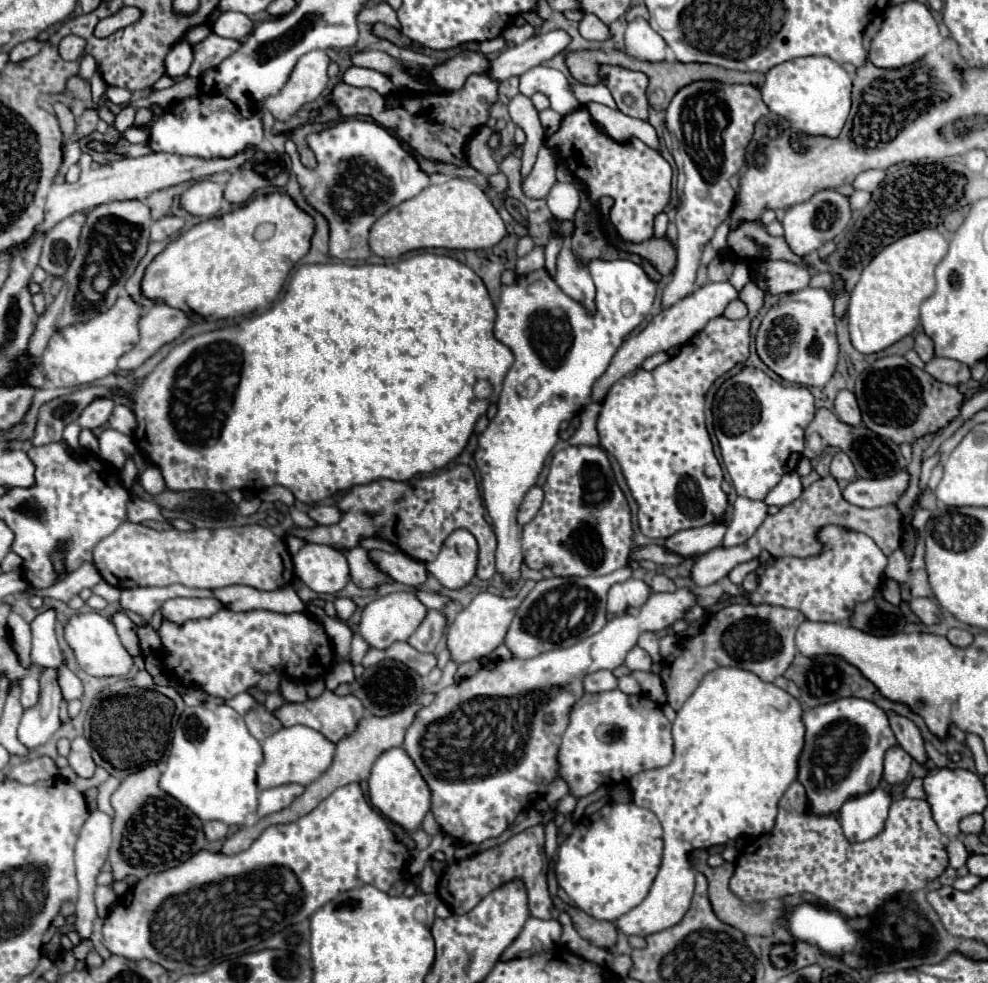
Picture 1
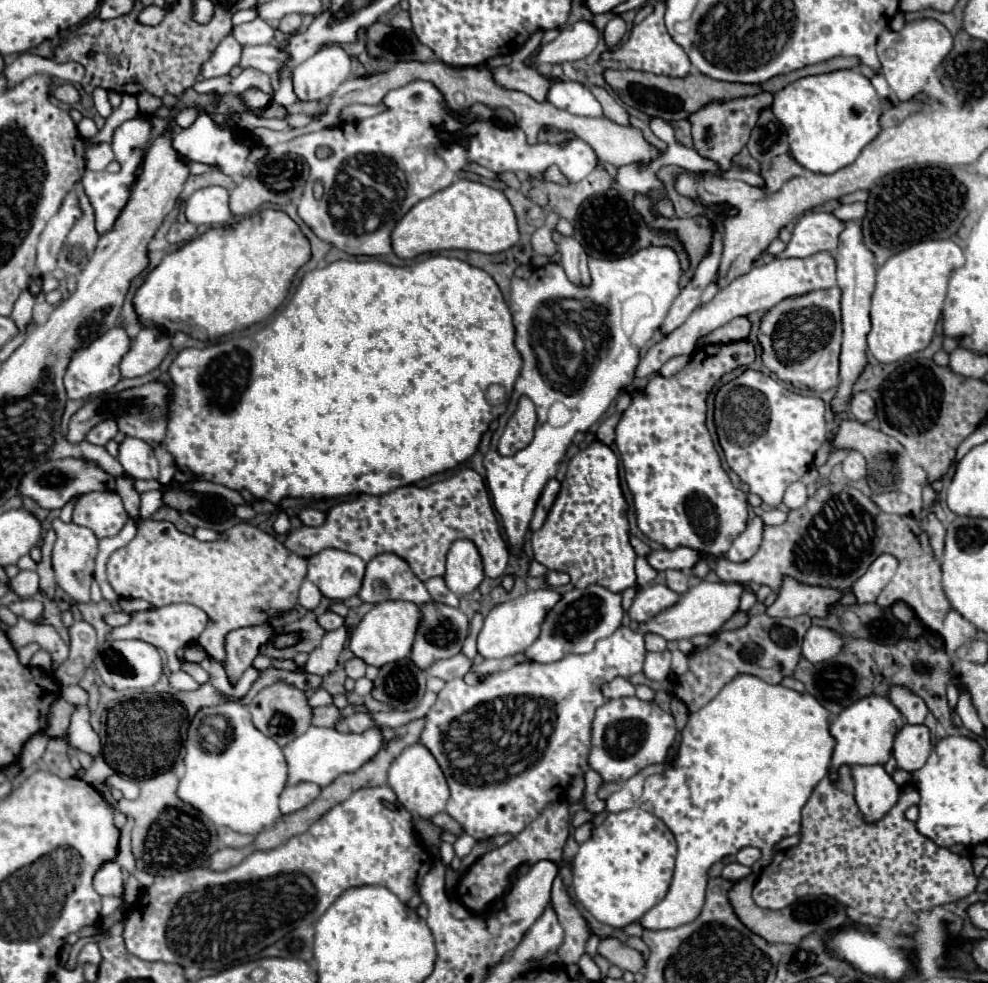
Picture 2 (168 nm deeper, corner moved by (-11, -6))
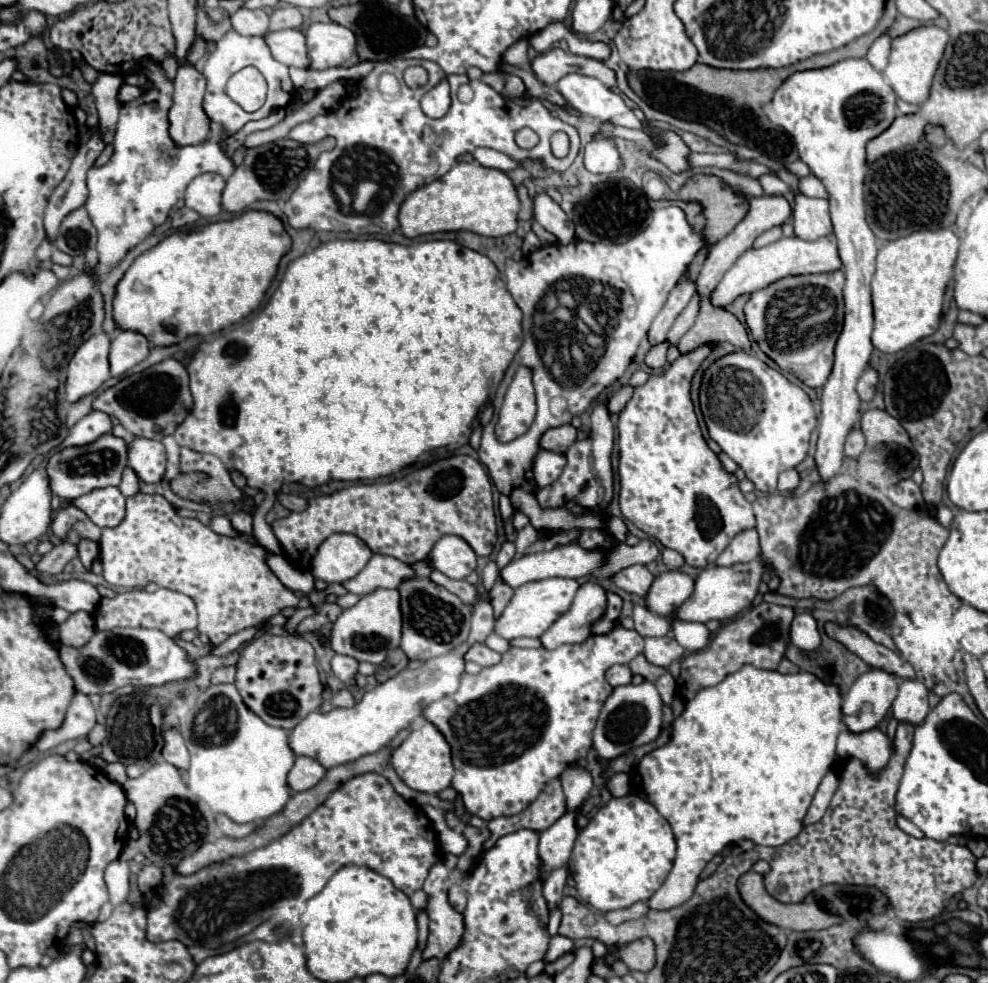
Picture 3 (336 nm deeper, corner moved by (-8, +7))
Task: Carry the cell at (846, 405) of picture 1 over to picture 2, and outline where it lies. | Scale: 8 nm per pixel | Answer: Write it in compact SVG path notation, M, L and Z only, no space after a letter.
M855 393L853 401L849 405L851 415L859 421L859 423L869 423L875 417L875 401L869 393Z

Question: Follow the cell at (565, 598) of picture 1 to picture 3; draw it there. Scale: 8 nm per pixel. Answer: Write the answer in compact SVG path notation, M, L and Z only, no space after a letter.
M584 582L568 612L564 612L542 636L542 646L554 650L562 644L584 642L590 636L590 628L606 612L606 592L596 582Z

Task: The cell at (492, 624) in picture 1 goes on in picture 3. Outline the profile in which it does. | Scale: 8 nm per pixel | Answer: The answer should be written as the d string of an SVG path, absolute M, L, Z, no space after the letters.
M548 578L548 580L538 580L538 582L528 582L522 584L520 588L514 590L514 596L506 604L504 612L494 620L494 634L512 640L518 636L532 636L538 638L544 630L552 626L552 622L564 614L578 590L578 582L572 578Z

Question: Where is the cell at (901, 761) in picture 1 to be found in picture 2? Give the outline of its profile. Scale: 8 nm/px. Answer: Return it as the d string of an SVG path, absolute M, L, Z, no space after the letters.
M905 723L895 737L893 755L897 759L897 767L913 773L921 769L931 753L931 731L927 725L911 725Z

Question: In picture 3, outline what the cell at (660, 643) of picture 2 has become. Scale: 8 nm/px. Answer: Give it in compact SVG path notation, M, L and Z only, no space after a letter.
M634 606L634 628L640 636L666 636L670 630L670 622L662 616L656 616L654 612L646 610L644 606Z

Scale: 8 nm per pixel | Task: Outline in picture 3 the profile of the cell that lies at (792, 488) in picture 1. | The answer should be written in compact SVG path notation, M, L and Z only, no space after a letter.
M786 470L778 478L778 492L792 492L800 486L800 476L796 470Z

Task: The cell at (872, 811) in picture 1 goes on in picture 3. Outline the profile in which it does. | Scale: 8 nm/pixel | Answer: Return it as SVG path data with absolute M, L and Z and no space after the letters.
M878 728L862 732L862 734L852 734L848 730L840 732L836 752L858 758L864 764L864 768L868 768L870 774L880 772L880 768L888 764L892 754L888 746L888 738Z

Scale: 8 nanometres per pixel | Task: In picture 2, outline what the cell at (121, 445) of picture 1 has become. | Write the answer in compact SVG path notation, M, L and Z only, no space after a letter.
M127 437L119 445L119 457L121 465L125 467L127 475L133 479L157 479L159 477L159 463L153 453L153 447L145 441Z

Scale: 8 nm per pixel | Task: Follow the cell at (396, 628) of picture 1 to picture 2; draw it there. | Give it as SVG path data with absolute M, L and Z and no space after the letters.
M409 601L379 603L369 613L365 613L365 617L359 621L359 625L351 631L349 649L355 657L363 659L367 665L373 665L373 667L383 667L391 661L401 661L401 659L409 657L409 653L411 653L411 641L415 641L415 625L419 625L419 607L415 603L409 603Z

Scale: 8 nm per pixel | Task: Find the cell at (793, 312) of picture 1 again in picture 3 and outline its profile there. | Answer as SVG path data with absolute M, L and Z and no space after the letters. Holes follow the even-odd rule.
M834 270L828 274L808 274L808 276L792 276L782 278L750 296L744 306L746 312L746 326L752 332L752 338L758 342L760 350L772 358L778 366L788 368L800 376L800 380L812 388L822 386L832 370L834 358L834 344L842 330L844 320L844 302L842 302L842 286L844 286L844 272ZM822 342L824 348L820 350L818 358L812 364L800 366L788 362L792 356L784 358L784 352L798 352L804 346Z

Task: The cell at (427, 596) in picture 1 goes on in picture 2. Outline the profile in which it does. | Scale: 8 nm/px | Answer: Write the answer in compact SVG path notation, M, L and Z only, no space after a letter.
M383 553L367 563L363 585L359 591L363 603L383 603L391 599L423 605L431 601L425 585L411 573L409 565L393 553Z

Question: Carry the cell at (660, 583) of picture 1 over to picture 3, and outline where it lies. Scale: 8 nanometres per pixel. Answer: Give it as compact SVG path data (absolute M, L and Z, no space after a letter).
M664 550L662 552L662 560L670 570L680 570L684 566L684 558L674 550Z

